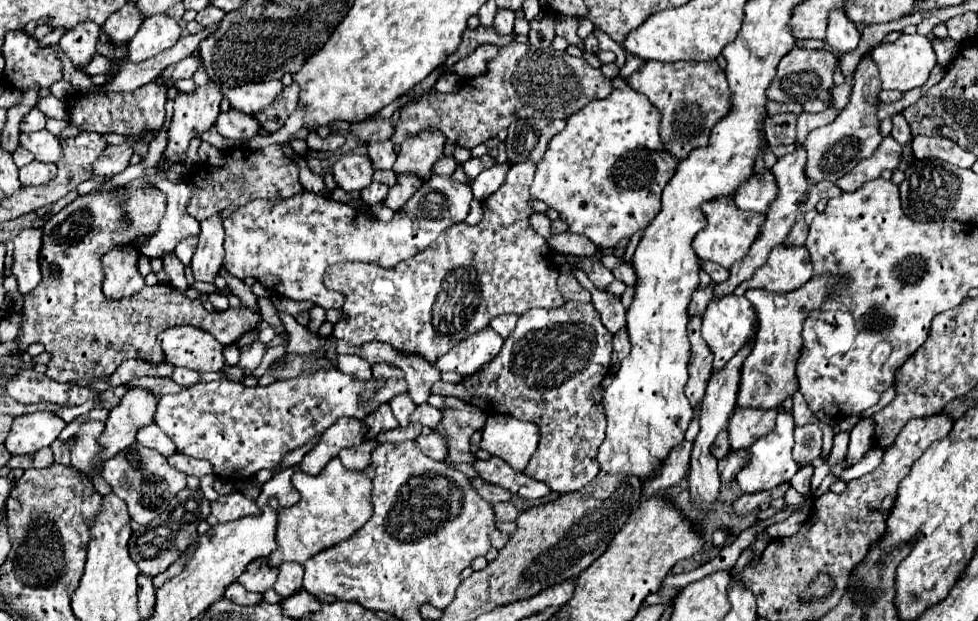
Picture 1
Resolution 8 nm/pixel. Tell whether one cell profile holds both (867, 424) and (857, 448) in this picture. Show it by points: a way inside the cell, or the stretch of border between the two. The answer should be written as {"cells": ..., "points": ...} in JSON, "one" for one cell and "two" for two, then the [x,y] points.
{"cells":"one","points":[[861,447]]}

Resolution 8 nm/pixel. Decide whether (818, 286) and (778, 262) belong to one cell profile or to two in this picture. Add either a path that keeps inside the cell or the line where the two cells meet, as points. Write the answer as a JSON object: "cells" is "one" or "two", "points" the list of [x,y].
{"cells":"two","points":[[744,296],[746,290],[752,288],[764,289],[773,293],[795,291],[795,289],[800,289],[803,285],[806,285],[813,276]]}

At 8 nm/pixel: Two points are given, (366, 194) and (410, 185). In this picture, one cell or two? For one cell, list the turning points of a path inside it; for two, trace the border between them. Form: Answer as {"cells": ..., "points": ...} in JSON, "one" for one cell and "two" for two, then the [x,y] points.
{"cells":"two","points":[[384,203],[384,200],[386,199],[386,196],[388,195],[390,188]]}

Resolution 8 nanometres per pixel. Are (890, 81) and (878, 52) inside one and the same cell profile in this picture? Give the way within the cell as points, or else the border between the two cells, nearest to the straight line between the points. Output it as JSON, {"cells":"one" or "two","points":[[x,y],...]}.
{"cells":"one","points":[[894,61]]}

